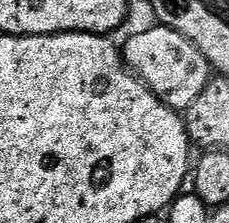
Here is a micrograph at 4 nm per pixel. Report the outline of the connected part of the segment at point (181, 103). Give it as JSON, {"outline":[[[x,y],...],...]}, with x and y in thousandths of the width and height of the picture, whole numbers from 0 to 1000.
{"outline":[[[672,108],[659,135],[620,135],[555,179],[528,211],[533,274],[594,345],[616,350],[664,417],[734,484],[808,502],[873,430],[926,345],[917,274],[786,143],[703,108]]]}

